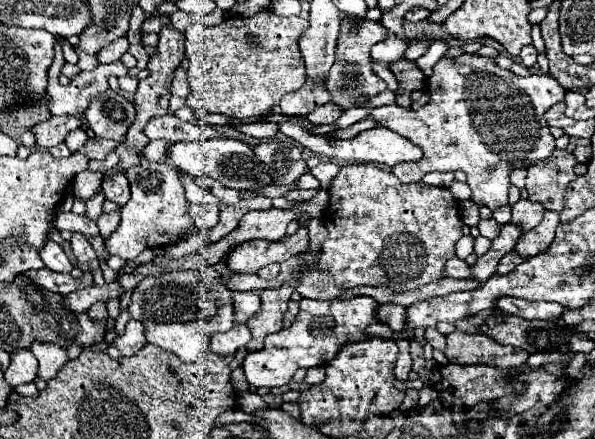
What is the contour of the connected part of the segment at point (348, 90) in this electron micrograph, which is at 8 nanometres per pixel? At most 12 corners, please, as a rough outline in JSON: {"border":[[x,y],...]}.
{"border":[[364,19],[342,21],[330,69],[332,103],[354,107],[356,97],[386,89],[370,69],[370,47],[388,35]]}

